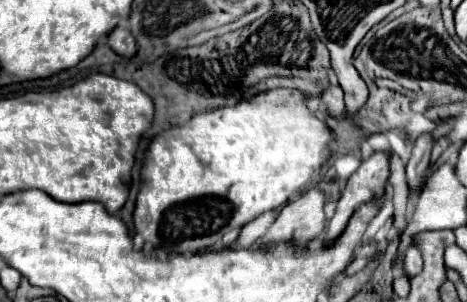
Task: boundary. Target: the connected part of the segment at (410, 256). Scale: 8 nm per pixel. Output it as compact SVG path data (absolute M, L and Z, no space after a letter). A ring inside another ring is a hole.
M411 244L404 256L404 268L411 278L419 274L423 269L423 260L418 247Z

